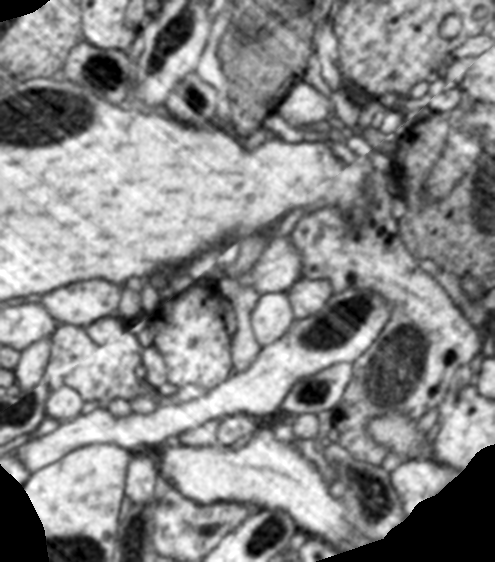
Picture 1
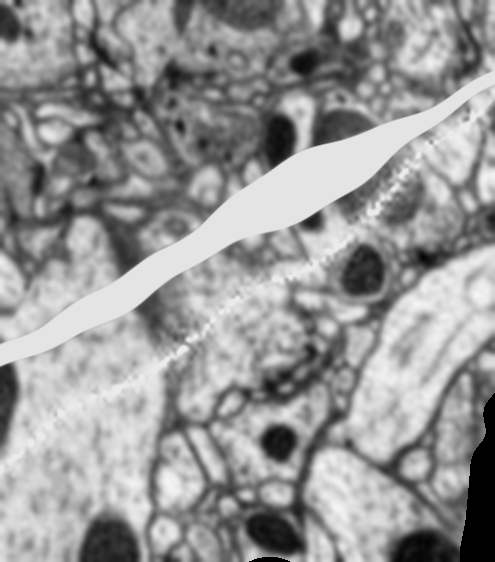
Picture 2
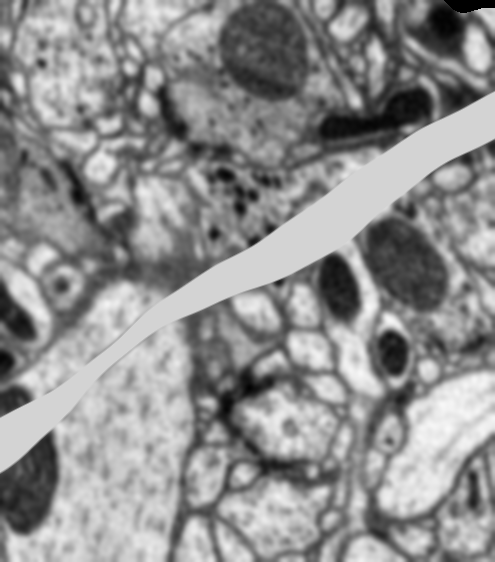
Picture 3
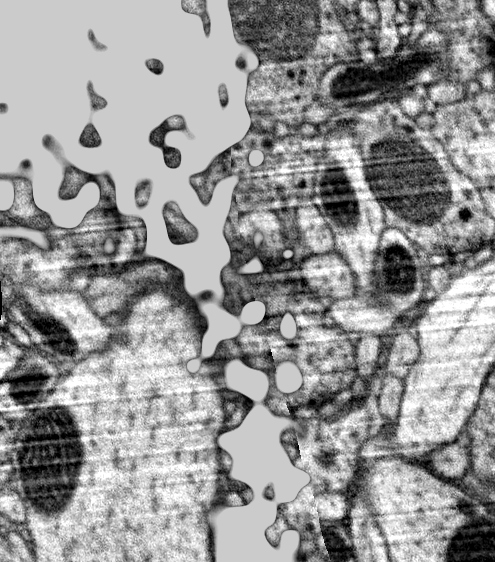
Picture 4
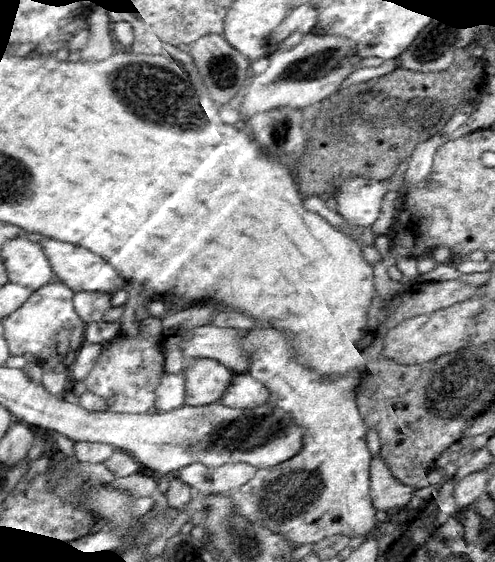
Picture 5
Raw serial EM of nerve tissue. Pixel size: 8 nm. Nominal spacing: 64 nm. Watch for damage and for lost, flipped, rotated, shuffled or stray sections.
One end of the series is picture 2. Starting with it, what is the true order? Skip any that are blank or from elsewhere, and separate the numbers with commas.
2, 4, 3, 1, 5

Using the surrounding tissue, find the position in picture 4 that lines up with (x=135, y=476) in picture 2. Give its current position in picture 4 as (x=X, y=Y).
(x=191, y=538)

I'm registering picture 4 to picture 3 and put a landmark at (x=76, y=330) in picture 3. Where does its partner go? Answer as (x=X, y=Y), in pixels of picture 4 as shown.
(x=111, y=334)

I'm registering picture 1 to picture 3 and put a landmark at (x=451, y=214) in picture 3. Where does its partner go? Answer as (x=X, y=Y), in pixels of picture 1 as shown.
(x=458, y=389)

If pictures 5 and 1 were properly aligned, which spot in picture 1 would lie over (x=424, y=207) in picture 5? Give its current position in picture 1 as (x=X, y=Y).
(x=353, y=79)

